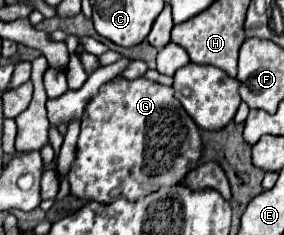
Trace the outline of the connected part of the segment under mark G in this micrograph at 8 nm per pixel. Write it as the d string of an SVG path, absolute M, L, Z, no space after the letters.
M147 78L109 80L89 100L81 118L81 134L77 140L75 162L67 172L69 192L79 200L95 200L99 204L111 204L121 196L135 202L147 194L157 192L161 186L181 184L187 172L199 166L201 154L203 142L199 126L183 110L183 106L175 98L173 88L161 86Z

